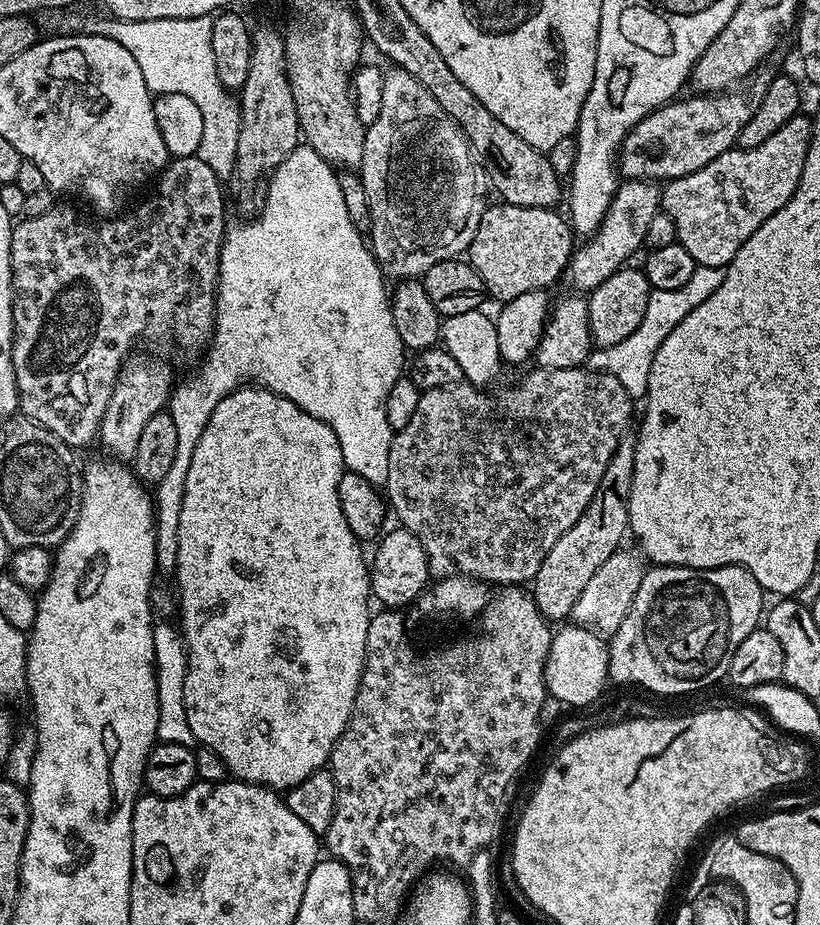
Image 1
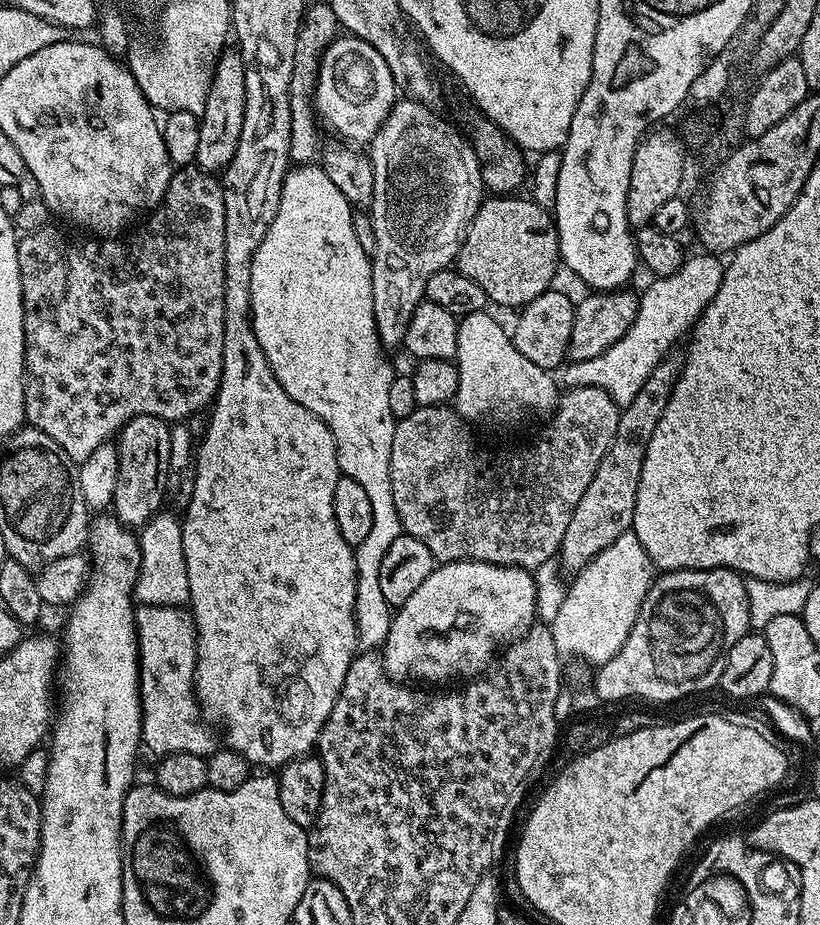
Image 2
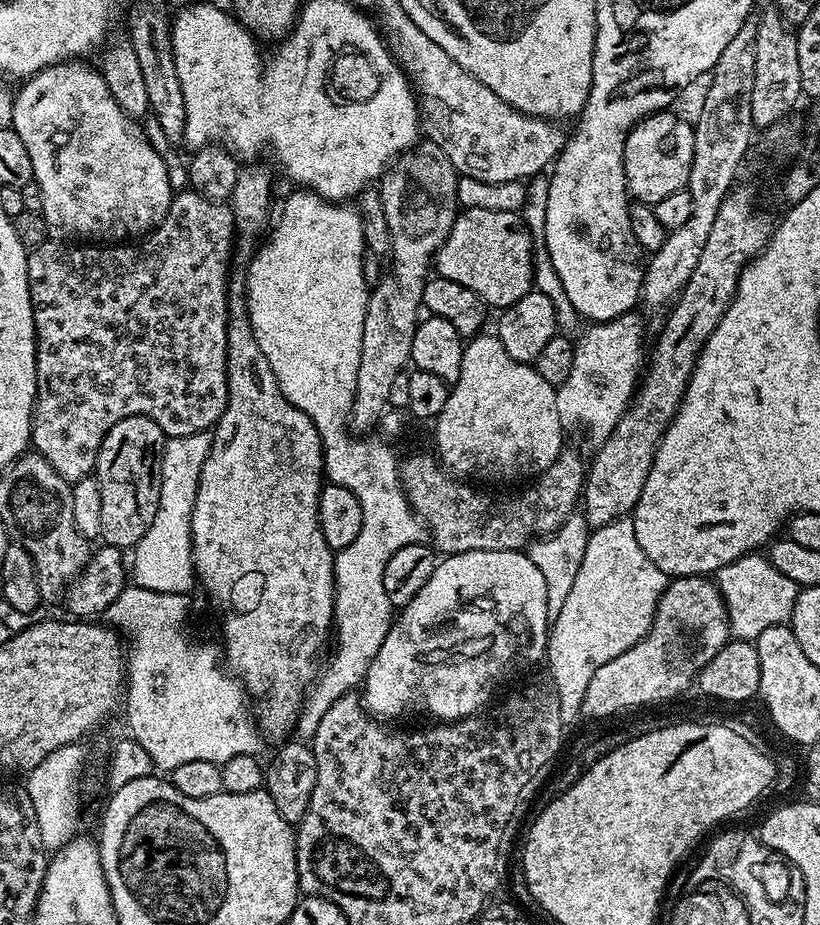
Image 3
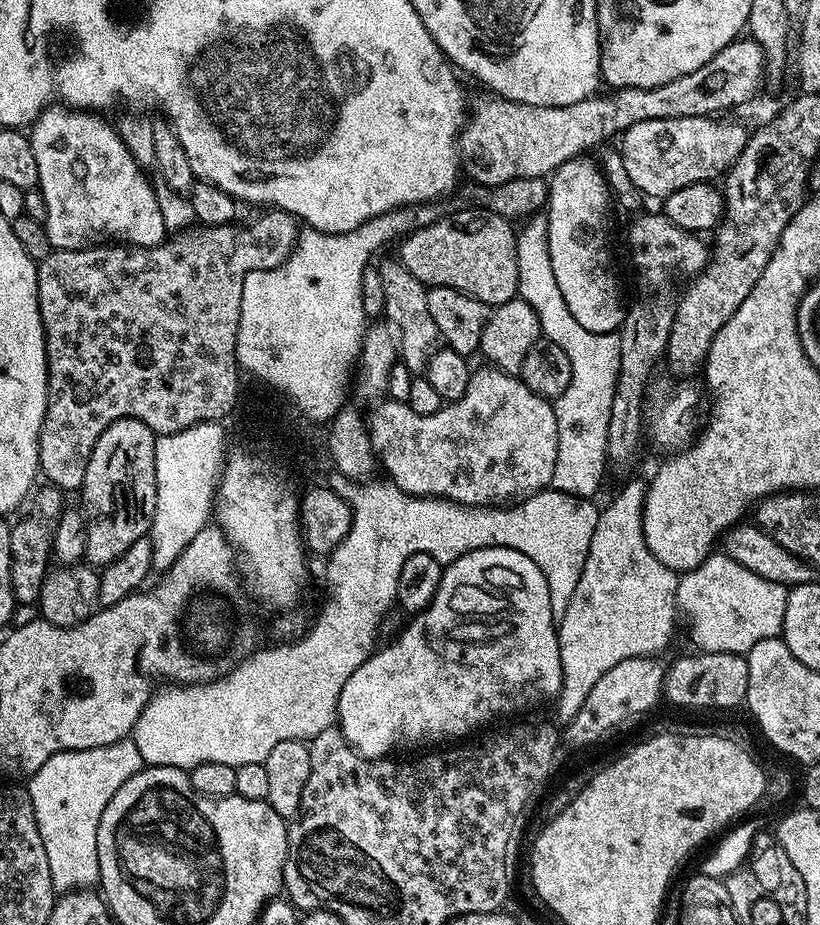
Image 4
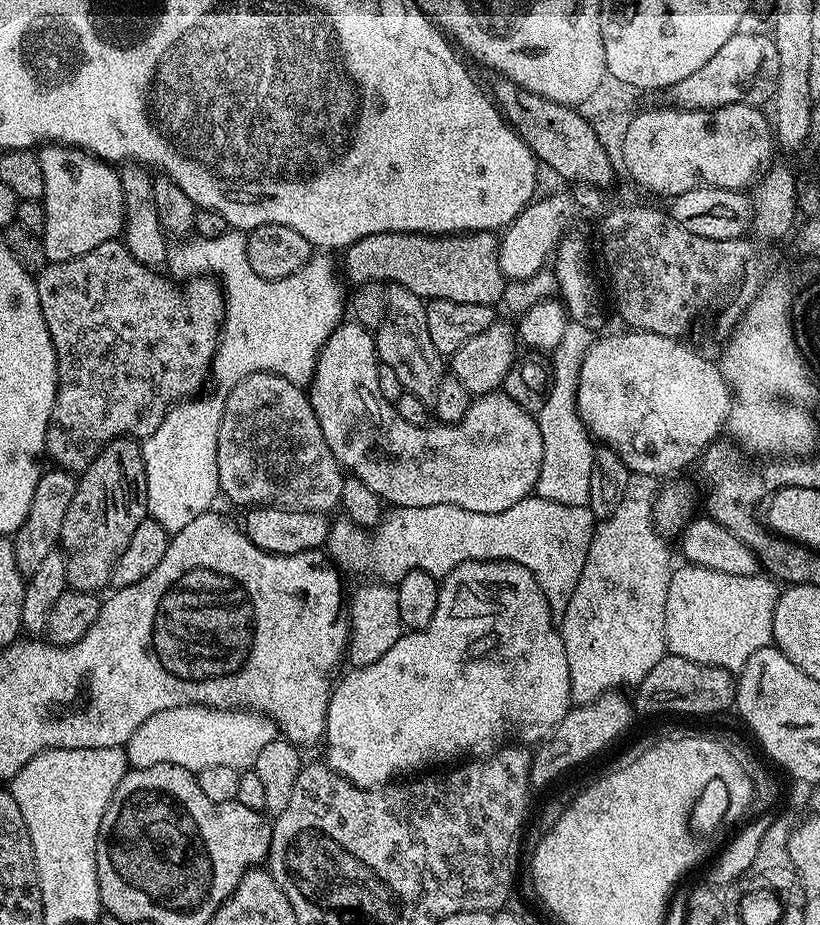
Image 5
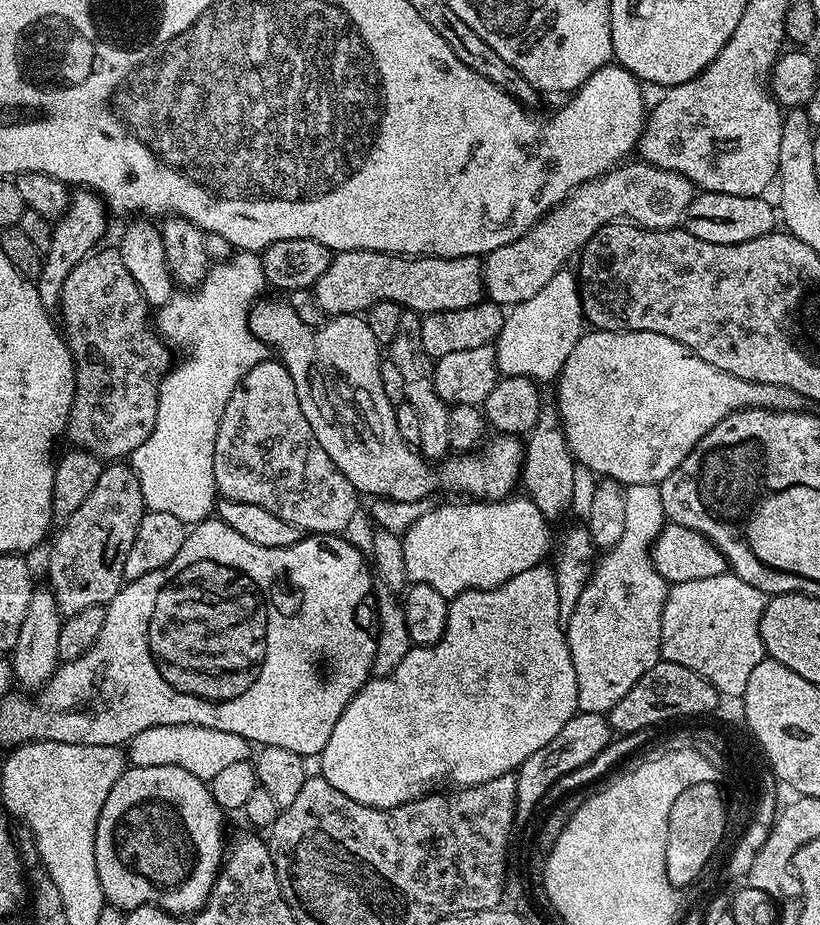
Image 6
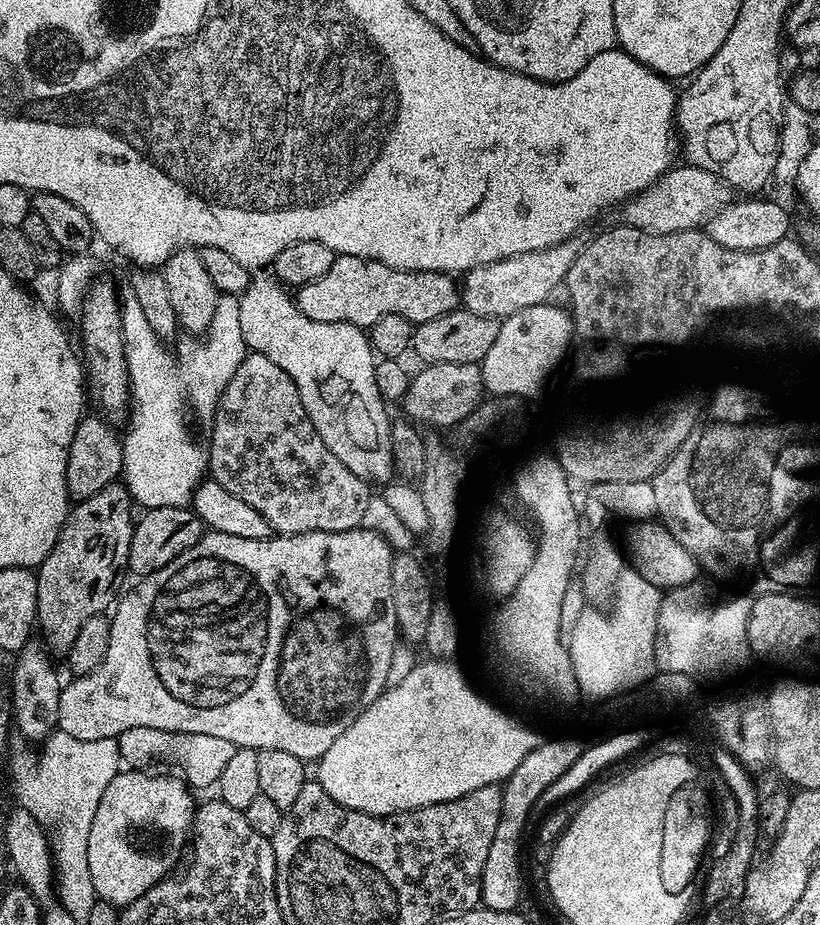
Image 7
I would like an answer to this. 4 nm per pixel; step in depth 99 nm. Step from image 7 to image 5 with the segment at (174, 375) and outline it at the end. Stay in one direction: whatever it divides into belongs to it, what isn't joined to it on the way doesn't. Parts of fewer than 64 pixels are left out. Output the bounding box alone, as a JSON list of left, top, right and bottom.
[143,268,346,534]

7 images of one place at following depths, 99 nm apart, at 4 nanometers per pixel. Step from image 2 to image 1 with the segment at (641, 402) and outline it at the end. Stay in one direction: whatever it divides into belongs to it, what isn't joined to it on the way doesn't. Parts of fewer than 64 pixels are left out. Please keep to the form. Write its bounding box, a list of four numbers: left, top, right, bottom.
[530,434,636,622]

